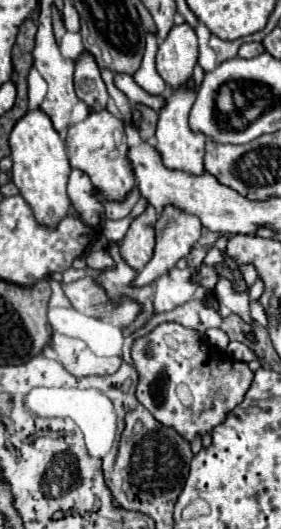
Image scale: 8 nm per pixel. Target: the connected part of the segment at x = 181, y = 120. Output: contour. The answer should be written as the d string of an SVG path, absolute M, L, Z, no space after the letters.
M180 87L176 91L172 91L166 97L166 107L158 113L158 127L156 127L156 149L162 155L162 163L168 169L174 171L184 171L190 175L202 175L206 173L204 169L204 145L206 145L206 137L202 133L194 133L188 127L188 113L194 105L194 93L192 89Z

